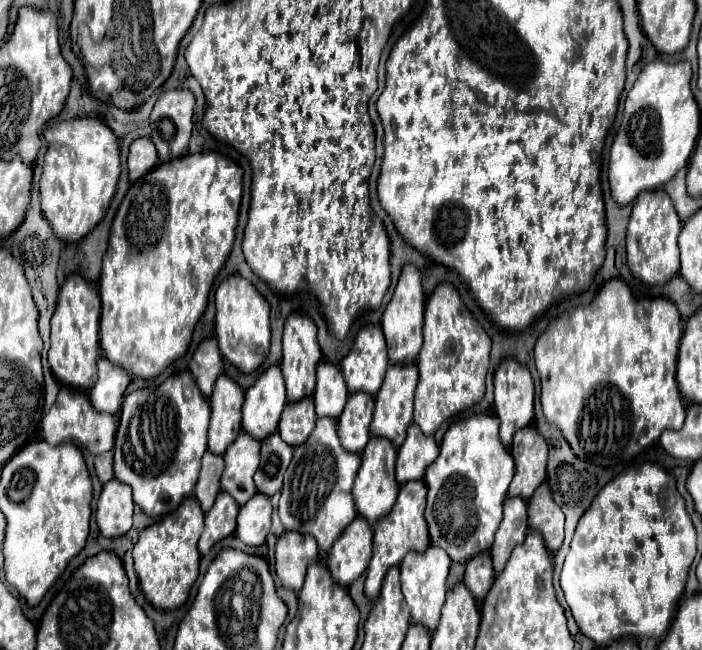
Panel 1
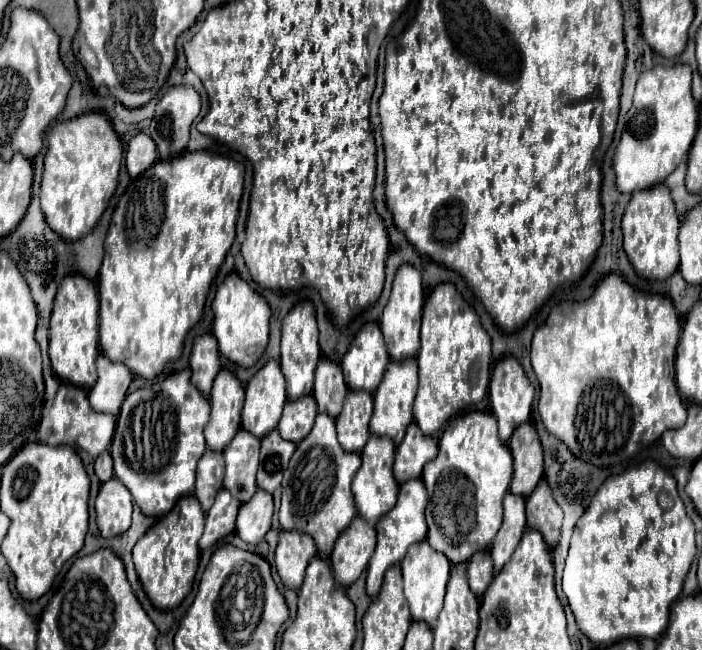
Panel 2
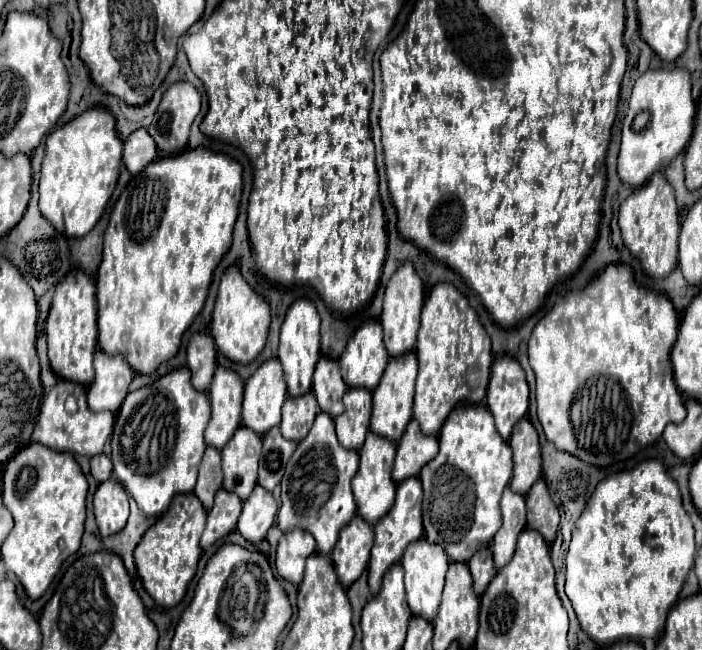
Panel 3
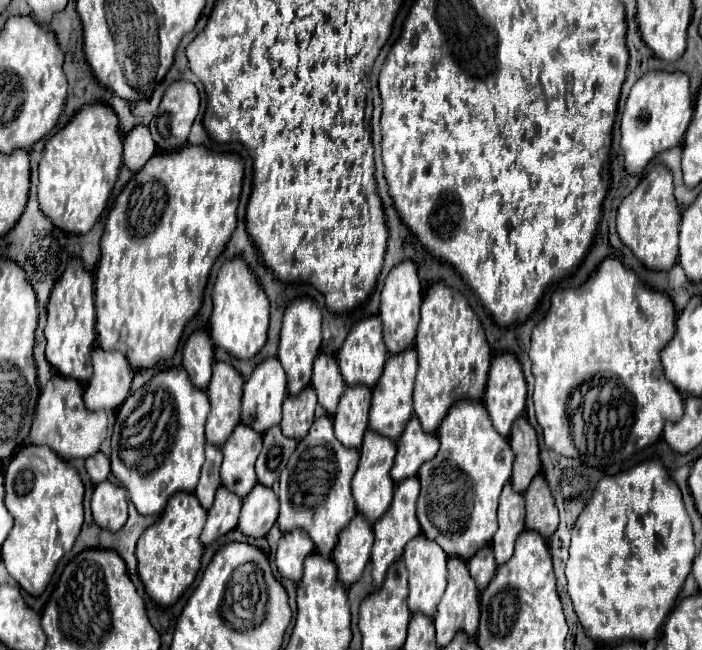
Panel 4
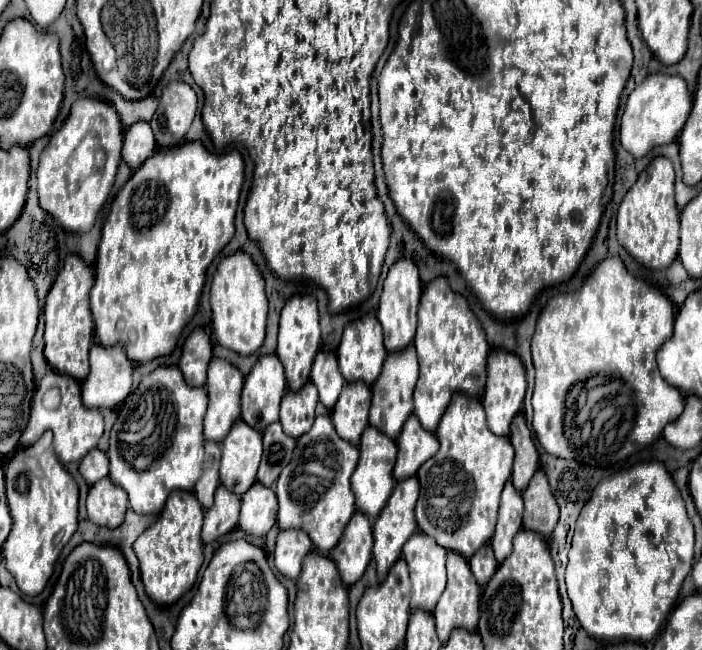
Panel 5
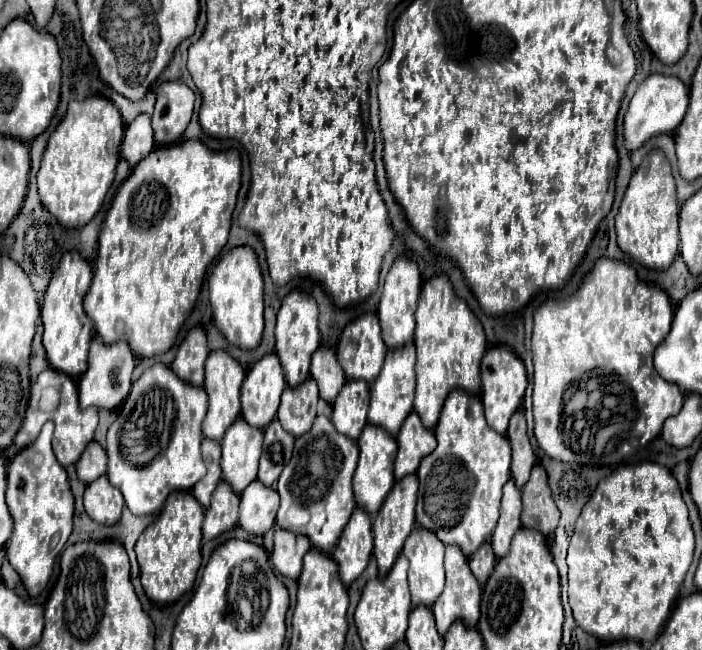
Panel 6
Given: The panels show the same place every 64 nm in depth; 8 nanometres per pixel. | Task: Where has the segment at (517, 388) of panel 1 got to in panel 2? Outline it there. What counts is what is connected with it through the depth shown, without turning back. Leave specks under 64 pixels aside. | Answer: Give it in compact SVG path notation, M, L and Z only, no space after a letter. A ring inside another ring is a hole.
M512 356L502 358L492 372L490 402L498 420L500 440L506 444L512 432L530 420L534 386L520 362Z

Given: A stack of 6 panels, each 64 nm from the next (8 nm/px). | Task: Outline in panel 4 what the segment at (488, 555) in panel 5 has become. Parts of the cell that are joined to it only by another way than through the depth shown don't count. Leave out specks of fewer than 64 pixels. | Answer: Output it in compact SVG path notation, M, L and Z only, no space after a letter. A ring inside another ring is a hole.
M484 546L482 550L478 550L470 560L468 560L468 568L472 578L478 584L478 590L484 590L488 586L488 582L494 578L496 574L496 562L494 562L494 554L490 546Z

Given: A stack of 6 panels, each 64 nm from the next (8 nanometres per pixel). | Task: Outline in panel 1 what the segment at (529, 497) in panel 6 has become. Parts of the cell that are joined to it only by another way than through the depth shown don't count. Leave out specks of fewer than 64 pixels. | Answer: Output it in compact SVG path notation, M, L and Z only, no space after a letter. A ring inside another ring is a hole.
M546 482L528 500L528 526L544 536L550 552L558 552L564 540L564 514L552 500Z

